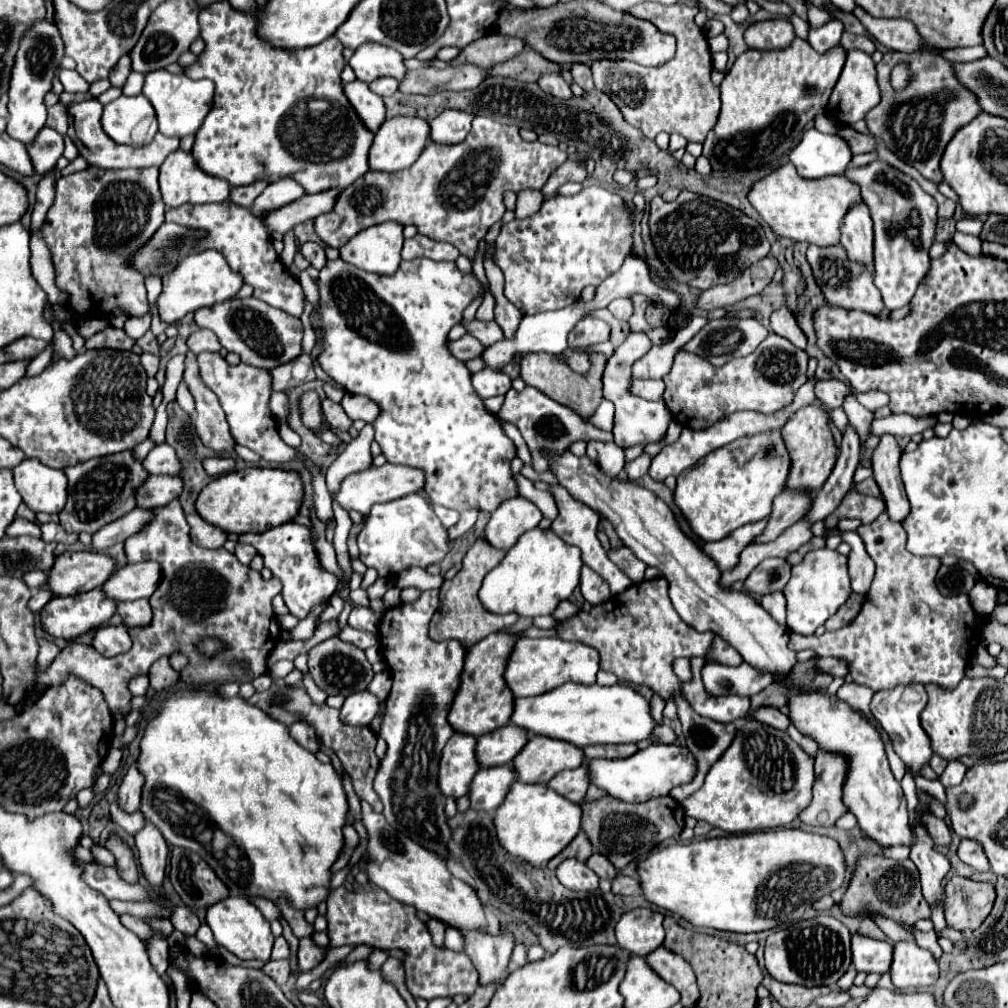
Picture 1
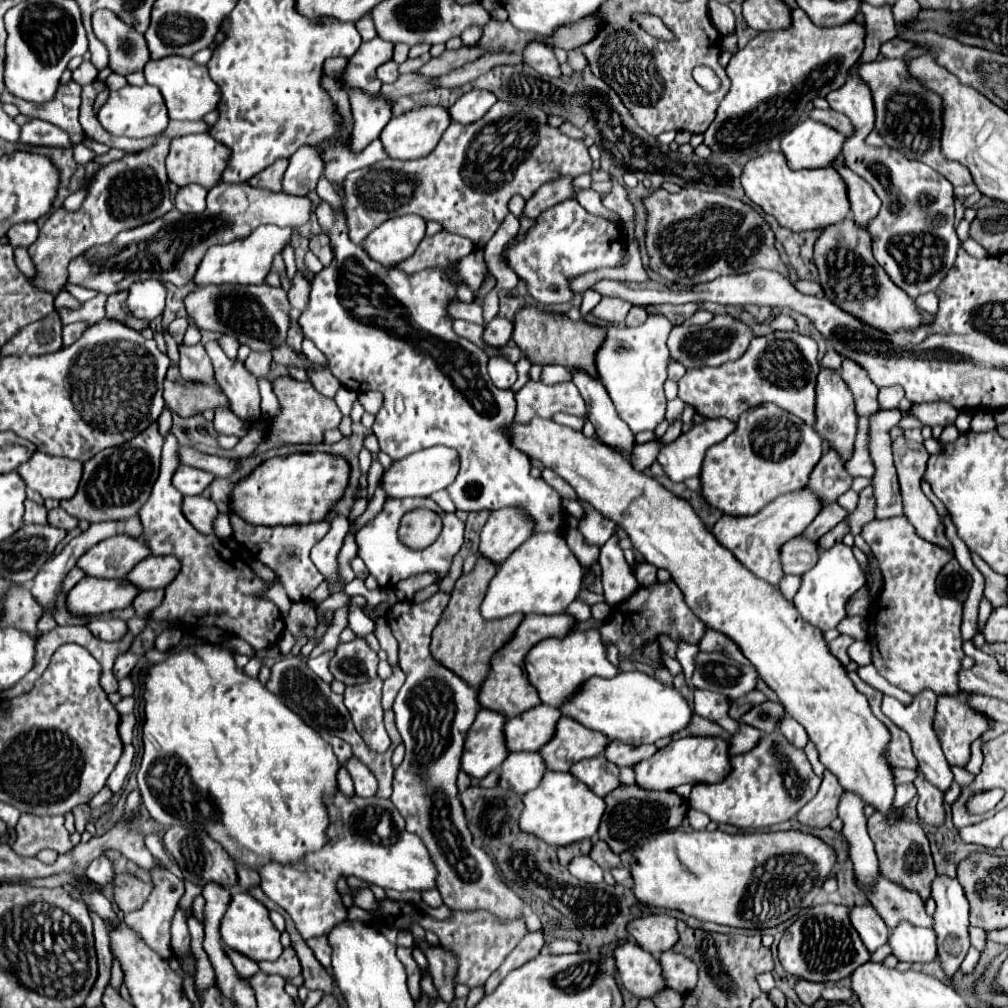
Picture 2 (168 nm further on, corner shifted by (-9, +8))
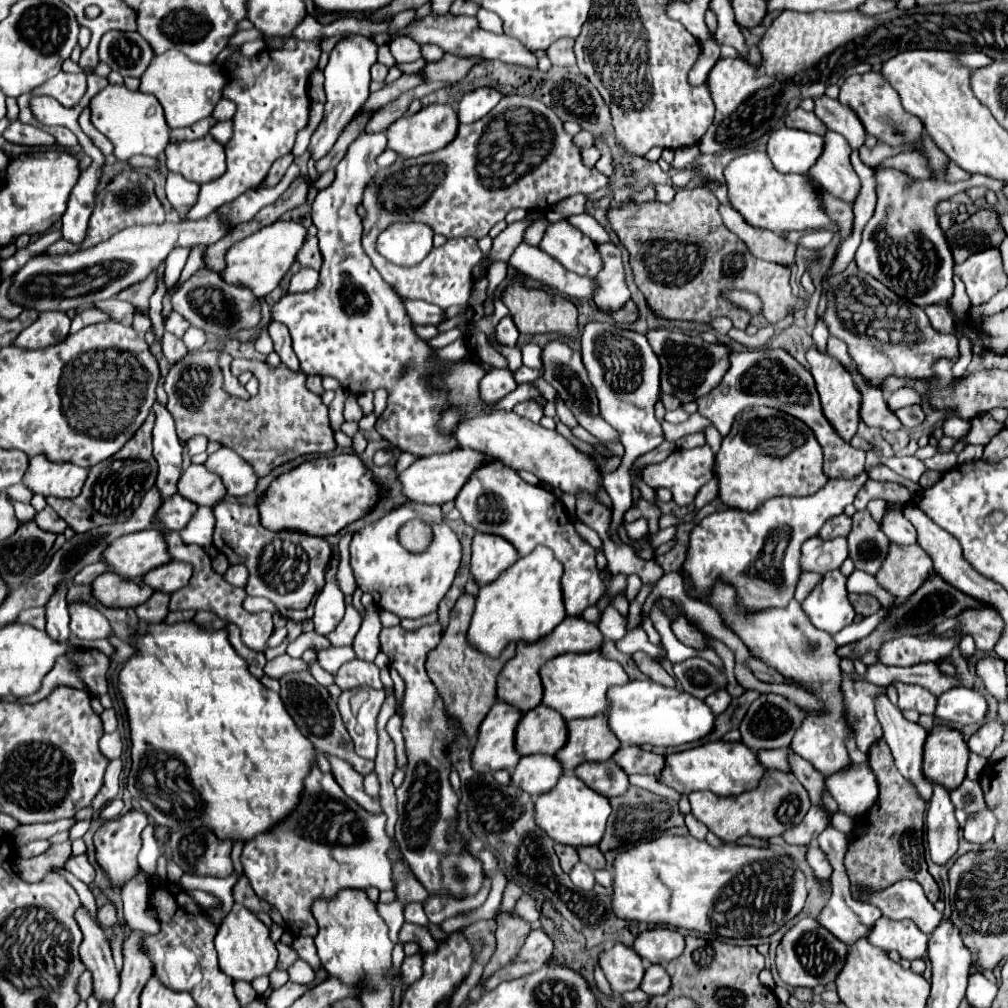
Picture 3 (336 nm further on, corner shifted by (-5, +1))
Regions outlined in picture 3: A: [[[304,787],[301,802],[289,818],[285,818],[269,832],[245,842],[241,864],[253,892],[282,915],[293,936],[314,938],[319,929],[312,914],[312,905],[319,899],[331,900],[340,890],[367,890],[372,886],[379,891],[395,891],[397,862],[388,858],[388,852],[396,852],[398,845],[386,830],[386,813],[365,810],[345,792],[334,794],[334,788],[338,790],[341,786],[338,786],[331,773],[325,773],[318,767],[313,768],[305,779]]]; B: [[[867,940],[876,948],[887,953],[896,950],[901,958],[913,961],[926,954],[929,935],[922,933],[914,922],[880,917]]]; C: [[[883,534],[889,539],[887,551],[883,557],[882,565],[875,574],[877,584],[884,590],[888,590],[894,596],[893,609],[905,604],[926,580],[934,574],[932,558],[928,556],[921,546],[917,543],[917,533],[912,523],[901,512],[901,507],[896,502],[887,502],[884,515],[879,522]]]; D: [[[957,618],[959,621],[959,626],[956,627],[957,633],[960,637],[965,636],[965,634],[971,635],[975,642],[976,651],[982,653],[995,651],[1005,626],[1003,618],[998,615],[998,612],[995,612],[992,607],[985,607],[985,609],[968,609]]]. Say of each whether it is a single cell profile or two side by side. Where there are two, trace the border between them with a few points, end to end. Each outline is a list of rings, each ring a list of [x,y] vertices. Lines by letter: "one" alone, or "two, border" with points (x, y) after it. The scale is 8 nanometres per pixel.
A: one
B: one
C: two, border (889, 541), (892, 540), (898, 544), (916, 543)
D: one

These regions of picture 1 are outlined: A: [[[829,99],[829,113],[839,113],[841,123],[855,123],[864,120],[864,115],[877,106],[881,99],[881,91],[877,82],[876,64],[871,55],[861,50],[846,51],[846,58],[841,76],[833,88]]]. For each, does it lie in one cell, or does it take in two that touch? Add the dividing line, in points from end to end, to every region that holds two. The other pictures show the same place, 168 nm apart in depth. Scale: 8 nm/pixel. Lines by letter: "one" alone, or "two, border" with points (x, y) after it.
A: one

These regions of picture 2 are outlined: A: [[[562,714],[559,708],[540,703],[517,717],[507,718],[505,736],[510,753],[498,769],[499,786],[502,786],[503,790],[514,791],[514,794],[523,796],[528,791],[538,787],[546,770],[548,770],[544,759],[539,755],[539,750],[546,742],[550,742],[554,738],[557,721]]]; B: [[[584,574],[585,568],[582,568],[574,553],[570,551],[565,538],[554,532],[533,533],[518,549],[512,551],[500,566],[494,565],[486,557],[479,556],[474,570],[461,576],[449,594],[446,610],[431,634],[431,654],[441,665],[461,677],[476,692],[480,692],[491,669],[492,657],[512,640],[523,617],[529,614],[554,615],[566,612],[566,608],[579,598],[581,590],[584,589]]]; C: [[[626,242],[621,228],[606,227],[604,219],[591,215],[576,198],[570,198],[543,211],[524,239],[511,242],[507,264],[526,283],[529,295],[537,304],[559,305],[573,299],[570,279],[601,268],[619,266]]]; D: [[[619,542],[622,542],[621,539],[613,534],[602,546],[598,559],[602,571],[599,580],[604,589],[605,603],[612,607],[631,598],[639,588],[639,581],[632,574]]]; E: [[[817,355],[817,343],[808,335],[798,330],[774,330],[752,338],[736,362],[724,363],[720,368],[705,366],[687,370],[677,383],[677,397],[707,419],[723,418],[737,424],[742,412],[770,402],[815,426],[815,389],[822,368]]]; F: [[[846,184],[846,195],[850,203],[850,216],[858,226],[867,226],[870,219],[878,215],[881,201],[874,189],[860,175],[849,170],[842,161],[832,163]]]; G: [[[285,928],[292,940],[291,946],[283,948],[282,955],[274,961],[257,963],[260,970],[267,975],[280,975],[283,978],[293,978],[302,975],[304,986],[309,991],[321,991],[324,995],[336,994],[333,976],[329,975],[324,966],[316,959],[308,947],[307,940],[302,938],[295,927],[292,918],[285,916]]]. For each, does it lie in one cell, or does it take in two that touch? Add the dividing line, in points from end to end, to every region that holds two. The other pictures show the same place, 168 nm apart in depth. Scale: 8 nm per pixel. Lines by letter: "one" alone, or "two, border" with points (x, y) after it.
A: two, border (510, 752), (516, 750), (535, 750), (538, 752)
B: two, border (497, 566), (479, 606), (481, 615), (487, 620), (515, 613), (524, 615)
C: one
D: one
E: one
F: one
G: two, border (292, 946), (301, 966), (301, 974)

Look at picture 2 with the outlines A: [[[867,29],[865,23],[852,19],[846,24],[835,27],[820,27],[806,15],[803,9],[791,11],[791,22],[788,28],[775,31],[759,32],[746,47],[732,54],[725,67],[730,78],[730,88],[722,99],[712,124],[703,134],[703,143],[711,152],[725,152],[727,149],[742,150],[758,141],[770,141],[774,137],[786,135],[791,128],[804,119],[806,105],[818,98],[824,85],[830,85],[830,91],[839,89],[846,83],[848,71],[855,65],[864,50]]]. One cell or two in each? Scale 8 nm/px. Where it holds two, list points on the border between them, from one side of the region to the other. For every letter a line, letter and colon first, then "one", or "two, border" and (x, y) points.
A: one

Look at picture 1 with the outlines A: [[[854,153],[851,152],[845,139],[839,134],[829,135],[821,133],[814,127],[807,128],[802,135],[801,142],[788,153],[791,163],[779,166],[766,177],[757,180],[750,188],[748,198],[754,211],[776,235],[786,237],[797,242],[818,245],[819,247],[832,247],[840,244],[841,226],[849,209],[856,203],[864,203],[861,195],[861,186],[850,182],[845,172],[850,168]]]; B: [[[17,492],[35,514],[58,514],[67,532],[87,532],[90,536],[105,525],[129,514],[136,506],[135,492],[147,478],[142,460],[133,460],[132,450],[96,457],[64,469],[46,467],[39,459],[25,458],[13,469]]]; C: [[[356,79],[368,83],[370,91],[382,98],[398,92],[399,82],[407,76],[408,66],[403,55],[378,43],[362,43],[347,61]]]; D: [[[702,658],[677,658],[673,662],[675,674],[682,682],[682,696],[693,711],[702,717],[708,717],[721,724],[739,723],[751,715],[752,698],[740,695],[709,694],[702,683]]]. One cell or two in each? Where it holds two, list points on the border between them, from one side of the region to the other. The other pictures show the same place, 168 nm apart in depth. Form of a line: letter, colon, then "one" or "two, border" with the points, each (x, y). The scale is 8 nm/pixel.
A: two, border (791, 162), (796, 171), (804, 178), (821, 178), (833, 174), (844, 175)
B: two, border (62, 469), (67, 479), (67, 495), (63, 508), (57, 513)
C: two, border (399, 81), (393, 76), (379, 76), (368, 84)
D: two, border (690, 659), (692, 677), (689, 681), (682, 682)

